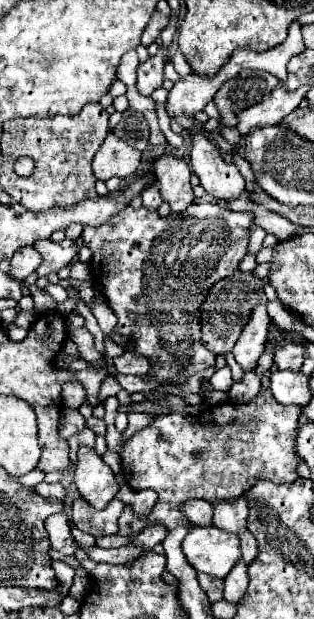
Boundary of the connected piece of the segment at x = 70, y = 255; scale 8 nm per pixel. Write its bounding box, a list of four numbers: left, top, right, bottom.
[34,239,78,277]

